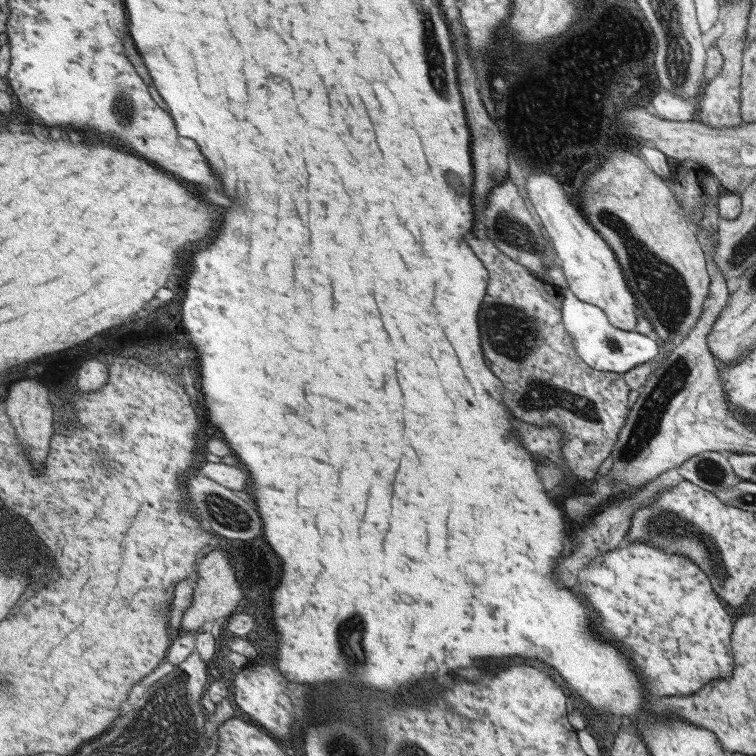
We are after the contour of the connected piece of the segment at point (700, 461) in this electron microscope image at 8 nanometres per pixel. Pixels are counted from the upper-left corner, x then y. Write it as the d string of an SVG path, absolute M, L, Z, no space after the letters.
M702 452L695 456L689 457L685 462L681 463L681 466L675 467L679 476L682 476L685 480L692 482L699 486L699 488L706 491L723 491L727 487L731 487L741 479L735 476L731 466L729 466L727 455L720 452Z

